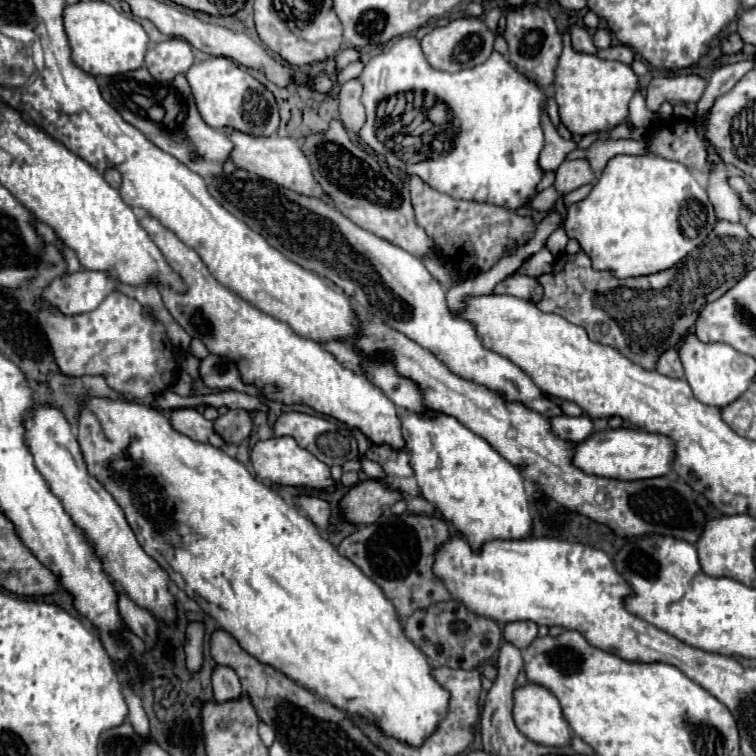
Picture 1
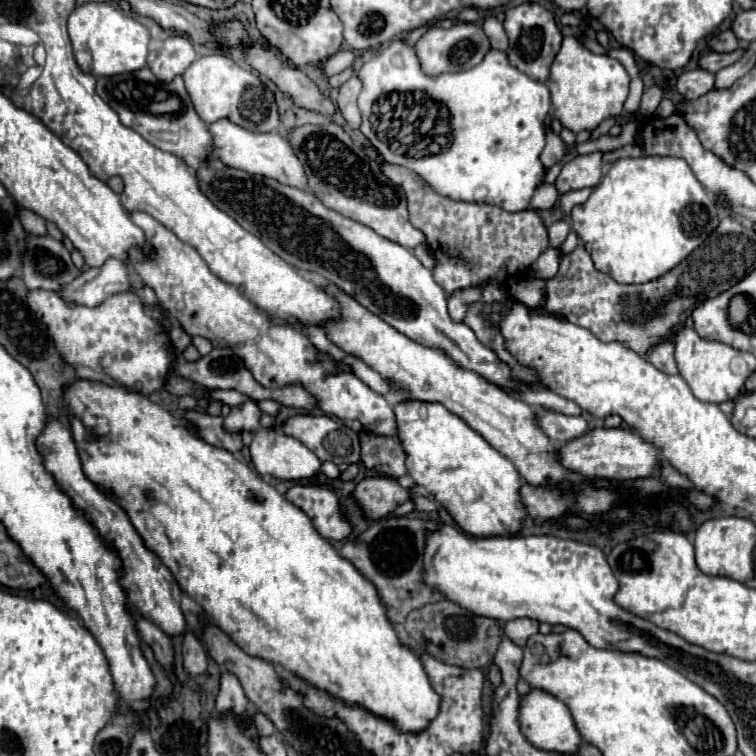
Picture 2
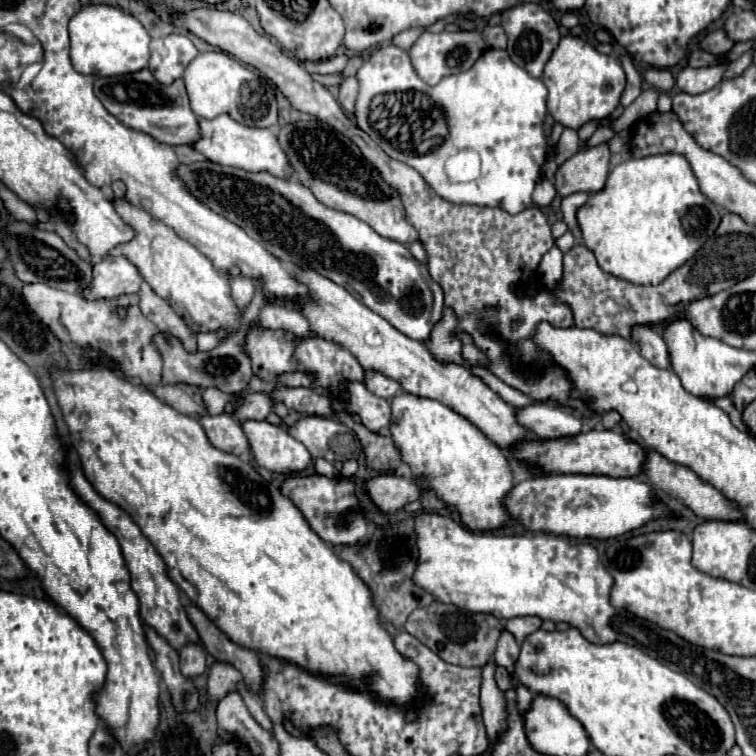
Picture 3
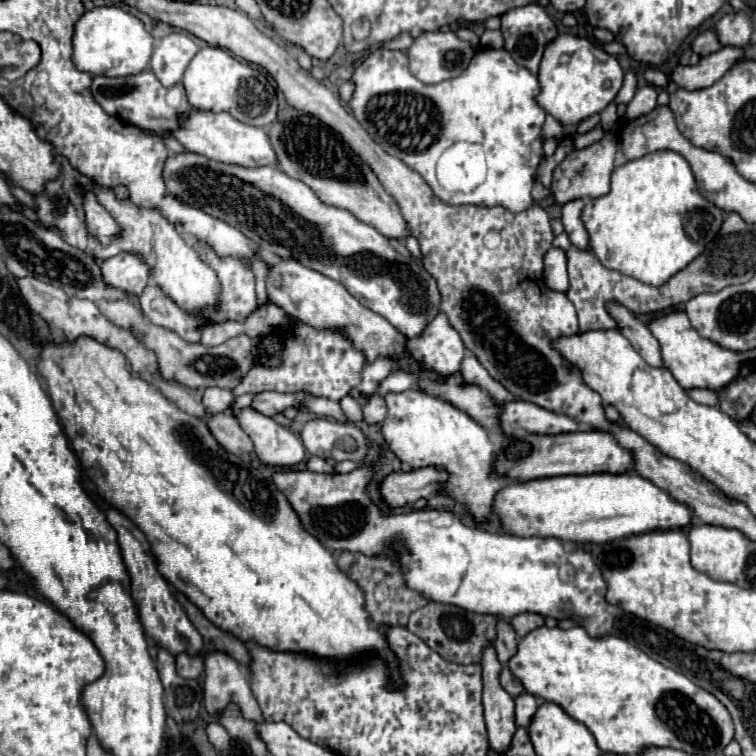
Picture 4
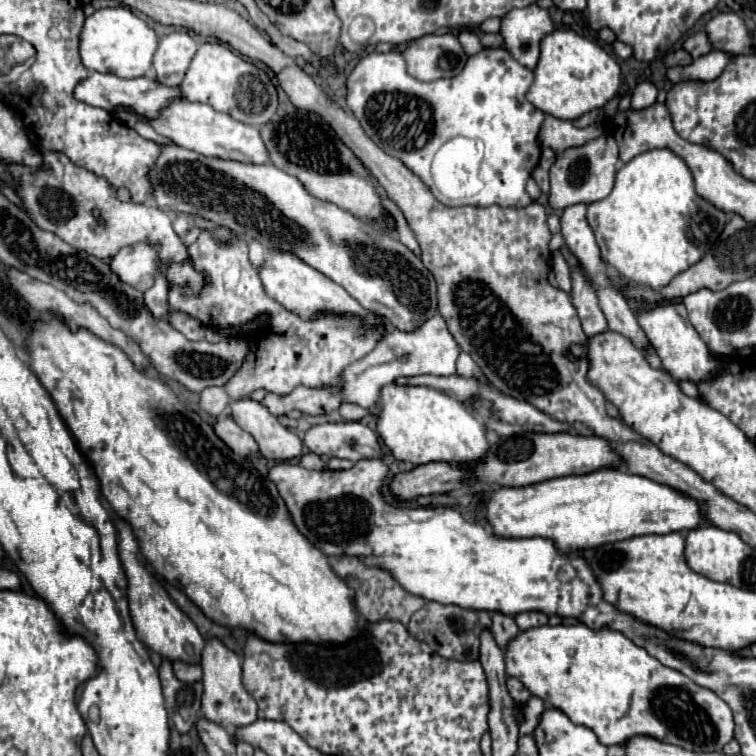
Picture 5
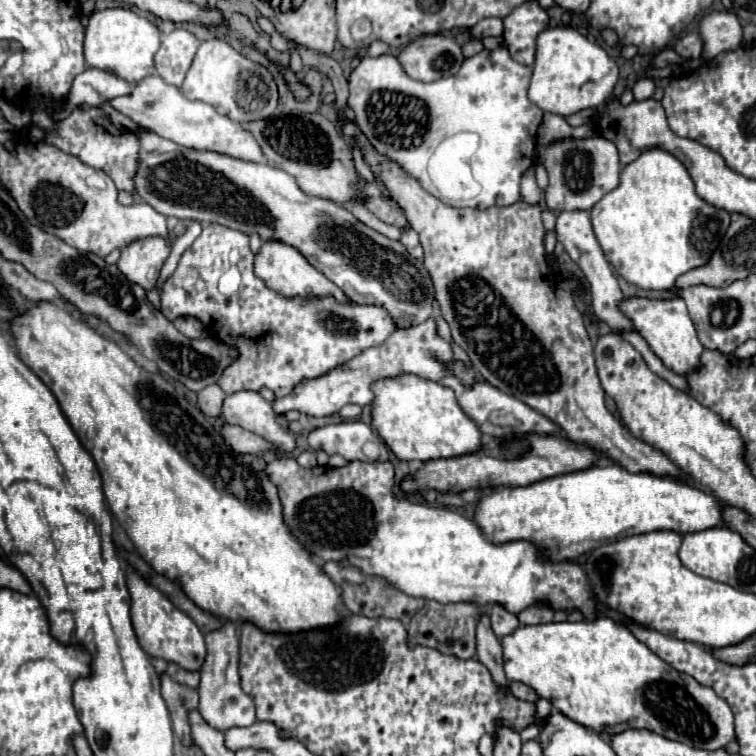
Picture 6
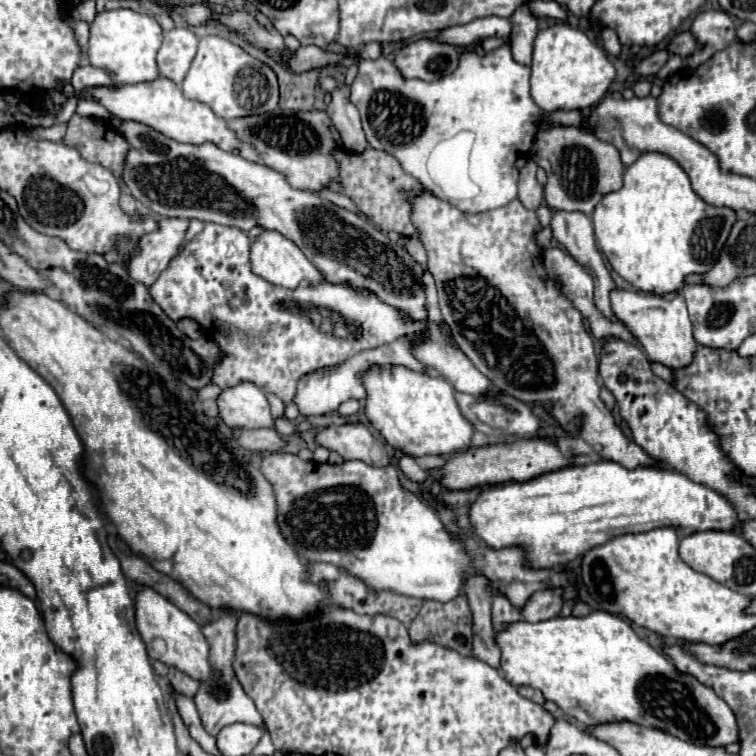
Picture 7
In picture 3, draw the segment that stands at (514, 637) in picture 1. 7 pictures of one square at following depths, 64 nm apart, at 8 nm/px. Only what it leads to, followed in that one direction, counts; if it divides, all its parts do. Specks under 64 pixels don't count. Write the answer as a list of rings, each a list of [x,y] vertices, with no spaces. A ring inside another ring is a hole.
[[[520,616],[520,618],[510,618],[506,622],[506,630],[516,636],[516,640],[522,644],[524,638],[540,628],[542,620],[538,616]]]

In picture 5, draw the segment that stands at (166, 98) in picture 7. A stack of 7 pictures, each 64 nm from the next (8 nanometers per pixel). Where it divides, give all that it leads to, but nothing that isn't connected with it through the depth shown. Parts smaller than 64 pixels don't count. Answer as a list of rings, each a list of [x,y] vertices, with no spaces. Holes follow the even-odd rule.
[[[184,96],[172,100],[166,108],[162,108],[158,118],[142,118],[140,116],[140,120],[150,124],[158,134],[166,136],[174,144],[188,148],[188,150],[194,150],[194,152],[200,152],[204,156],[238,160],[238,162],[246,162],[246,164],[266,164],[266,162],[270,162],[266,146],[264,146],[264,142],[262,142],[262,138],[260,138],[260,134],[254,126],[242,124],[228,114],[216,112],[208,104],[188,102]]]

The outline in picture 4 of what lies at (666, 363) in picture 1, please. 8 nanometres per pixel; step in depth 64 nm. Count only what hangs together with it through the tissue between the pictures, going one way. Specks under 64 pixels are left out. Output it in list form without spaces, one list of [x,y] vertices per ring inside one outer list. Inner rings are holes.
[[[608,302],[606,304],[608,314],[616,320],[620,332],[632,342],[636,352],[650,364],[650,366],[662,366],[662,354],[656,338],[652,332],[644,326],[640,318],[636,318],[628,308],[624,308],[620,302]]]

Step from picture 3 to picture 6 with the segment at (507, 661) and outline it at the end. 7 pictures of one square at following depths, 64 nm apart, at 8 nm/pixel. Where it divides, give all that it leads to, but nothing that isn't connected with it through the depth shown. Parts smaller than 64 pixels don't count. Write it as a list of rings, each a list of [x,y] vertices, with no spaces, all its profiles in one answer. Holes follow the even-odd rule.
[[[490,604],[488,612],[490,612],[490,620],[492,620],[492,630],[498,638],[512,634],[520,626],[516,614],[508,612],[502,604]]]

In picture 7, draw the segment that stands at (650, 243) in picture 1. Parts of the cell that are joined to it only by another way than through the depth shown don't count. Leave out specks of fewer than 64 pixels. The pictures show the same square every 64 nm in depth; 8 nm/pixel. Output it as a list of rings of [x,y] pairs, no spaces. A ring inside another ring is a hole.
[[[658,152],[642,154],[632,166],[624,170],[624,186],[600,200],[594,214],[594,236],[602,254],[608,258],[612,268],[630,282],[636,290],[648,294],[670,294],[682,290],[686,276],[706,274],[712,264],[716,264],[722,246],[736,222],[736,212],[732,208],[718,208],[706,204],[690,186],[686,172],[668,156]]]

